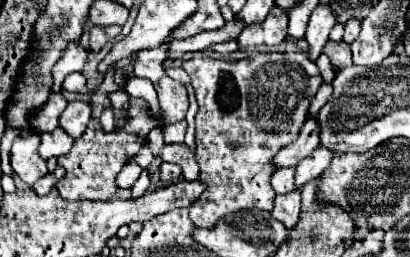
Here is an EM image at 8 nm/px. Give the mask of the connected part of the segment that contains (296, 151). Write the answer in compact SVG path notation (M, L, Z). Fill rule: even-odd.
M308 118L306 124L302 126L298 138L280 150L272 158L272 164L274 164L274 168L292 168L300 160L310 156L318 144L320 144L320 138L318 138L318 130L316 130L316 118Z

